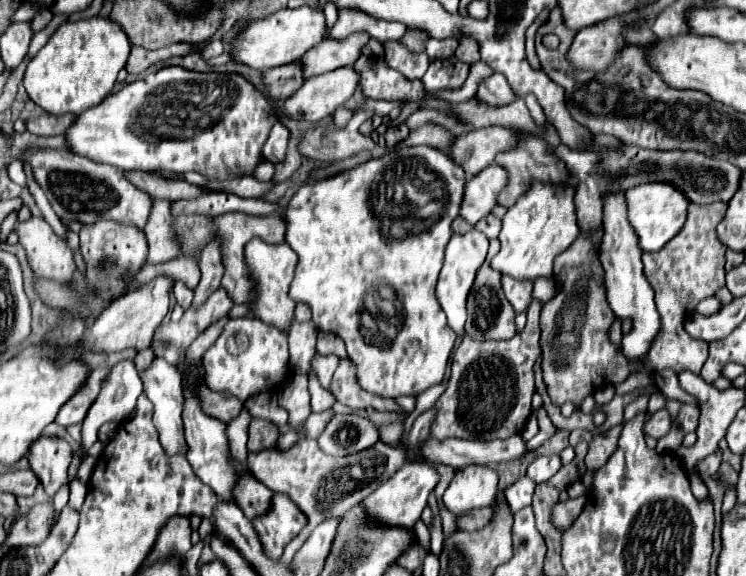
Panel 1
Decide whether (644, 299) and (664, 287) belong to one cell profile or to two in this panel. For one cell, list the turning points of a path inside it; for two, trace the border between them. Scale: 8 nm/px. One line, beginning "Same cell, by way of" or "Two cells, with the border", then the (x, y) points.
Two cells, with the border (657, 337), (661, 330), (661, 318), (655, 303), (655, 291), (651, 289), (651, 285), (643, 271), (642, 255)

